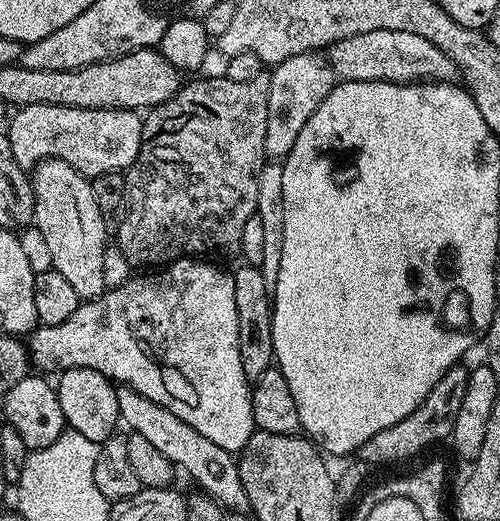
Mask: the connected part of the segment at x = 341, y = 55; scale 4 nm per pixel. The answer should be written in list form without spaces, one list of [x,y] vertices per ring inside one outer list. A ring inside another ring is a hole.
[[[373,29],[371,33],[346,37],[327,48],[326,58],[337,80],[346,83],[387,81],[416,85],[421,81],[431,81],[436,85],[444,85],[455,80],[458,75],[454,61],[450,61],[450,57],[446,57],[438,45],[430,45],[430,41],[426,41],[426,37],[418,37],[418,33],[402,33],[394,29]]]

